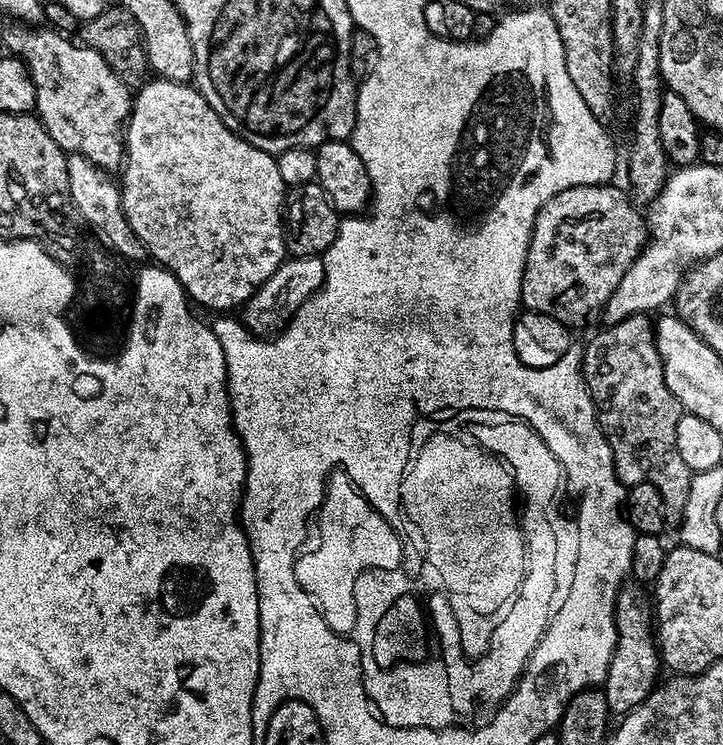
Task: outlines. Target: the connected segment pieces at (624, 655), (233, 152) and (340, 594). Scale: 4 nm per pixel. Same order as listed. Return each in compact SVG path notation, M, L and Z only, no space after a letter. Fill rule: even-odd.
M624 586L617 594L616 602L616 649L610 662L608 677L602 691L608 711L612 714L632 712L652 692L658 683L656 675L662 672L660 654L654 635L654 604L643 587Z
M159 78L149 79L135 93L132 113L128 116L128 122L122 135L124 138L124 162L122 165L124 184L119 185L120 209L124 211L124 216L128 219L130 230L134 230L136 237L143 242L145 253L149 257L153 256L156 259L153 261L159 267L167 268L175 276L177 282L187 292L189 301L196 303L197 300L204 308L217 308L215 311L220 314L239 309L280 269L280 265L286 259L286 245L284 243L286 186L282 182L282 174L278 174L276 156L271 152L258 150L258 146L250 146L250 142L246 142L238 134L229 130L222 122L222 118L218 118L218 114L214 114L214 110L206 102L204 95L191 83L179 84L173 80Z
M348 477L332 480L332 489L328 491L328 504L324 504L320 520L316 520L316 525L312 527L308 548L304 548L304 556L300 556L300 564L296 564L294 576L300 576L300 584L304 584L304 588L308 588L312 596L326 596L320 611L324 621L332 623L332 628L348 635L348 628L355 620L351 598L352 580L356 580L356 572L360 572L360 564L364 564L364 552L372 548L372 540L376 540L376 548L380 548L380 540L396 548L400 539L396 529L391 528L384 516L368 504ZM327 588L332 589L327 592Z

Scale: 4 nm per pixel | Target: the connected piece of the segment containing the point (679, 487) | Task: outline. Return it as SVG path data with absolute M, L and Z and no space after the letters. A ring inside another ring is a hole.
M641 314L603 330L589 342L588 349L583 349L582 371L600 426L613 451L617 478L625 486L642 482L658 486L669 517L680 518L689 497L693 472L682 460L675 442L682 409L674 394L670 394L670 386L666 386L653 321Z

